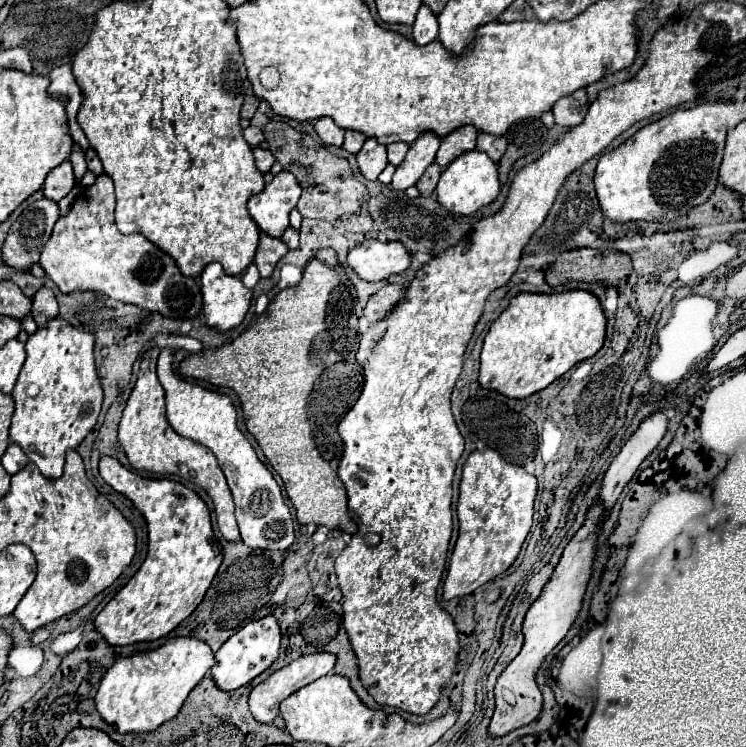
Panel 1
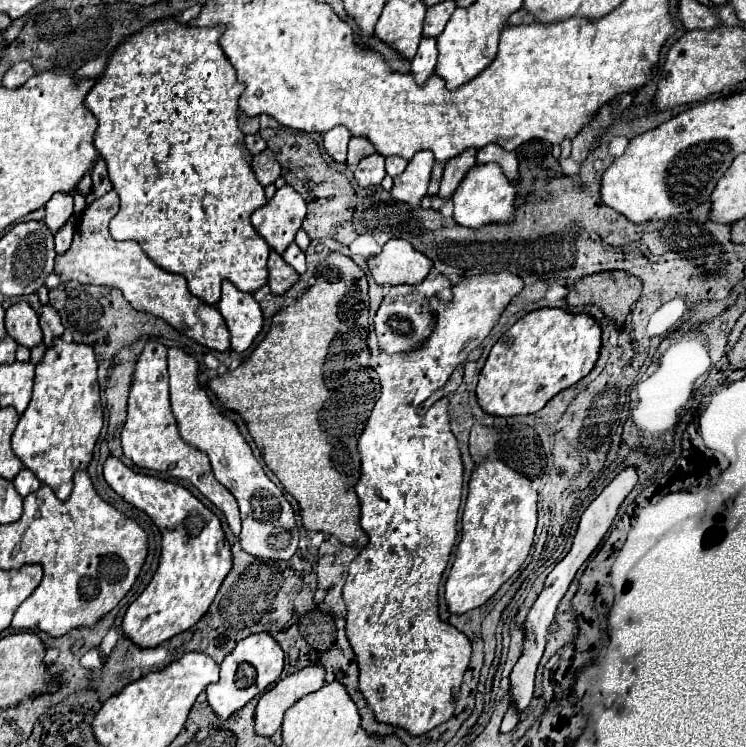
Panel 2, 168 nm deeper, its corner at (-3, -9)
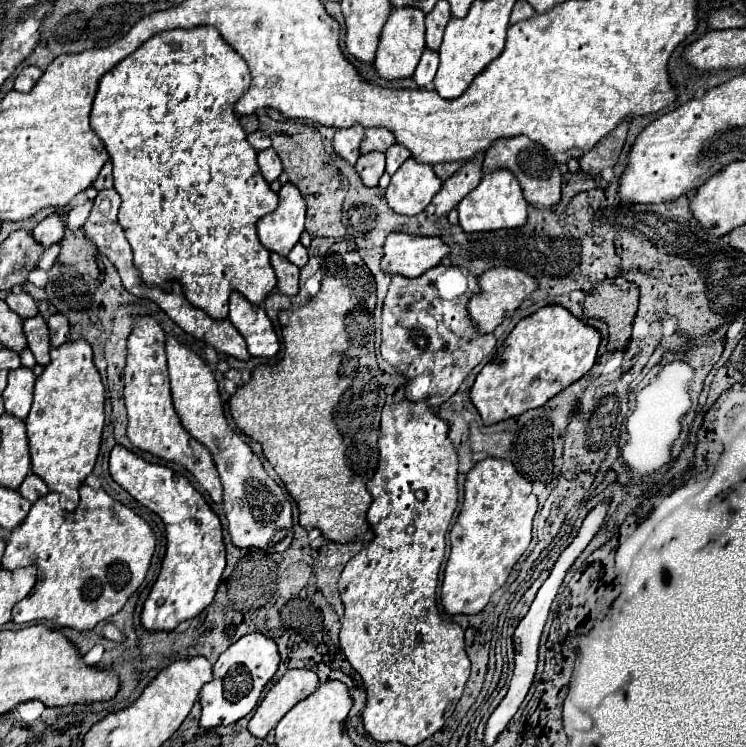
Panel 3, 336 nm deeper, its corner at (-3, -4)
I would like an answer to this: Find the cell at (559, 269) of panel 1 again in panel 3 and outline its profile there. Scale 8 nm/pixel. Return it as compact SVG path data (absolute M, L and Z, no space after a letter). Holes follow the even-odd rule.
M623 277L605 279L585 295L583 313L599 317L609 329L609 351L625 347L631 337L631 323L639 303L639 287Z

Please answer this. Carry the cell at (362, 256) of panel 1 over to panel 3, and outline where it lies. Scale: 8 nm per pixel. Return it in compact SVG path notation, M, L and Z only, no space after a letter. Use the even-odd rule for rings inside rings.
M391 233L383 245L381 269L389 275L403 275L411 279L439 265L447 253L449 247L439 237Z

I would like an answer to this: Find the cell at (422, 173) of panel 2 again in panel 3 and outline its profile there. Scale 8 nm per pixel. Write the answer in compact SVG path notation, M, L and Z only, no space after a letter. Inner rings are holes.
M409 157L391 177L385 197L393 211L403 215L415 215L433 201L439 189L441 181L433 173L433 167L417 163L413 157Z

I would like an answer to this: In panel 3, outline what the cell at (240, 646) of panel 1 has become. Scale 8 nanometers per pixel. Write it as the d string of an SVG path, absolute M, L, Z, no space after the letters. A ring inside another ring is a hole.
M249 633L223 651L213 665L213 681L201 691L201 727L231 725L245 717L259 701L263 687L273 679L279 665L277 643L263 633Z

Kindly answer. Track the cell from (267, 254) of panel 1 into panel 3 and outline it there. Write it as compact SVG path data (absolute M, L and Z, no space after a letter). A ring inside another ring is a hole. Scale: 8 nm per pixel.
M271 253L271 265L277 273L277 289L283 295L297 295L299 291L299 267L289 263L285 257Z

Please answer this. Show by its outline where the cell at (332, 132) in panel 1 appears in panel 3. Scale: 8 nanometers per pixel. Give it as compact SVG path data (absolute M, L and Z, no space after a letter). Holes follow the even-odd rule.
M351 125L345 129L337 129L333 137L333 151L343 157L349 165L355 165L359 153L359 141L363 139L363 127L361 125Z

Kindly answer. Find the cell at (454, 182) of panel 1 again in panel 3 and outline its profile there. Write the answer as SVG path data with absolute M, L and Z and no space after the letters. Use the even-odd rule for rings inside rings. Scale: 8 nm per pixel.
M495 169L481 177L479 185L457 205L459 225L473 231L495 231L495 229L515 229L527 221L527 201L521 195L521 187L515 175L507 169Z

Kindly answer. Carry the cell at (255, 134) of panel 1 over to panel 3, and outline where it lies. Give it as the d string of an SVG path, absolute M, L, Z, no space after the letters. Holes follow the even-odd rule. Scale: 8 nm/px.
M263 131L249 133L249 135L247 135L247 141L249 141L249 145L251 145L255 151L263 151L263 149L269 149L269 147L271 147L271 139L269 139Z

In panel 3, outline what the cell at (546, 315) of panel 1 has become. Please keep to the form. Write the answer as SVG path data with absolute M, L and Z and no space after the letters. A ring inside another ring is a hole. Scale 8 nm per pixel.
M561 305L541 307L537 313L521 319L497 349L497 361L483 367L471 387L471 401L483 423L493 425L541 407L559 391L581 379L595 363L599 341L601 335L595 327L585 325Z

